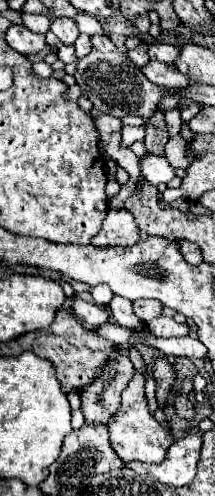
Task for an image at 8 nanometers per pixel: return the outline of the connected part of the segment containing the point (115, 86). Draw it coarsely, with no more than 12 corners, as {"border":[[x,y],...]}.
{"border":[[105,34],[91,36],[81,92],[101,112],[149,120],[151,84]]}

